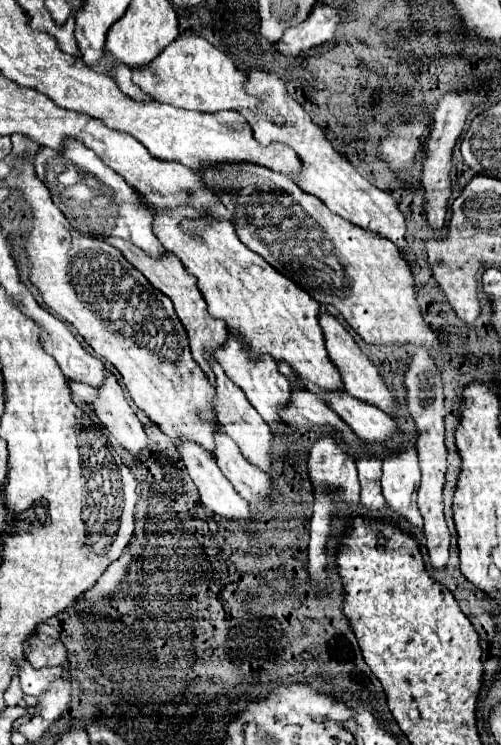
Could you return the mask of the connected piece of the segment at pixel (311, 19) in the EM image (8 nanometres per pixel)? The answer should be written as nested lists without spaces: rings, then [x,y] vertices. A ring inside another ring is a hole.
[[[316,4],[312,14],[300,26],[294,26],[284,34],[284,38],[280,38],[280,42],[276,42],[276,48],[286,56],[298,56],[308,48],[334,40],[340,24],[342,24],[340,8]]]

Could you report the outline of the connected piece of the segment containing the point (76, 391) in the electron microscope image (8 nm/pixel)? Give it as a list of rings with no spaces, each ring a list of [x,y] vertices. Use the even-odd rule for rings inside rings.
[[[70,382],[70,388],[72,388],[72,394],[74,394],[74,396],[76,396],[78,400],[86,402],[86,404],[92,404],[92,402],[96,400],[96,396],[98,396],[98,392],[96,392],[94,388],[86,386],[86,384],[78,384],[78,382]]]

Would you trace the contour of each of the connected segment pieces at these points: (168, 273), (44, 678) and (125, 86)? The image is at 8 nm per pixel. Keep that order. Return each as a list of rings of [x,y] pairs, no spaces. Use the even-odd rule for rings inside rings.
[[[108,238],[106,242],[110,242],[112,246],[120,248],[122,254],[126,254],[128,262],[130,262],[132,266],[136,266],[136,268],[150,280],[150,284],[152,284],[156,290],[160,290],[162,294],[166,294],[166,296],[172,300],[174,310],[176,310],[180,322],[184,324],[184,328],[186,328],[186,332],[188,332],[190,348],[192,348],[192,358],[194,358],[194,360],[198,362],[198,366],[204,370],[204,374],[208,376],[210,384],[216,386],[216,378],[214,378],[214,372],[212,372],[212,362],[208,362],[206,354],[212,354],[212,356],[214,356],[214,352],[224,346],[224,342],[226,342],[226,338],[228,338],[228,330],[226,330],[224,322],[214,320],[214,318],[208,314],[208,310],[206,310],[206,300],[204,300],[202,292],[198,290],[196,278],[184,270],[182,262],[180,262],[174,254],[168,254],[168,258],[154,260],[154,258],[148,258],[148,254],[144,254],[138,246],[134,246],[132,242],[124,242],[122,238]]]
[[[20,662],[20,684],[24,694],[30,696],[42,696],[48,692],[50,684],[62,676],[68,676],[70,670],[66,666],[54,666],[52,670],[34,670],[30,662]]]
[[[120,70],[120,74],[116,74],[116,82],[118,82],[120,90],[122,90],[124,94],[130,94],[130,98],[136,98],[136,100],[150,100],[148,94],[144,94],[144,92],[132,82],[130,76],[132,76],[130,70]]]

